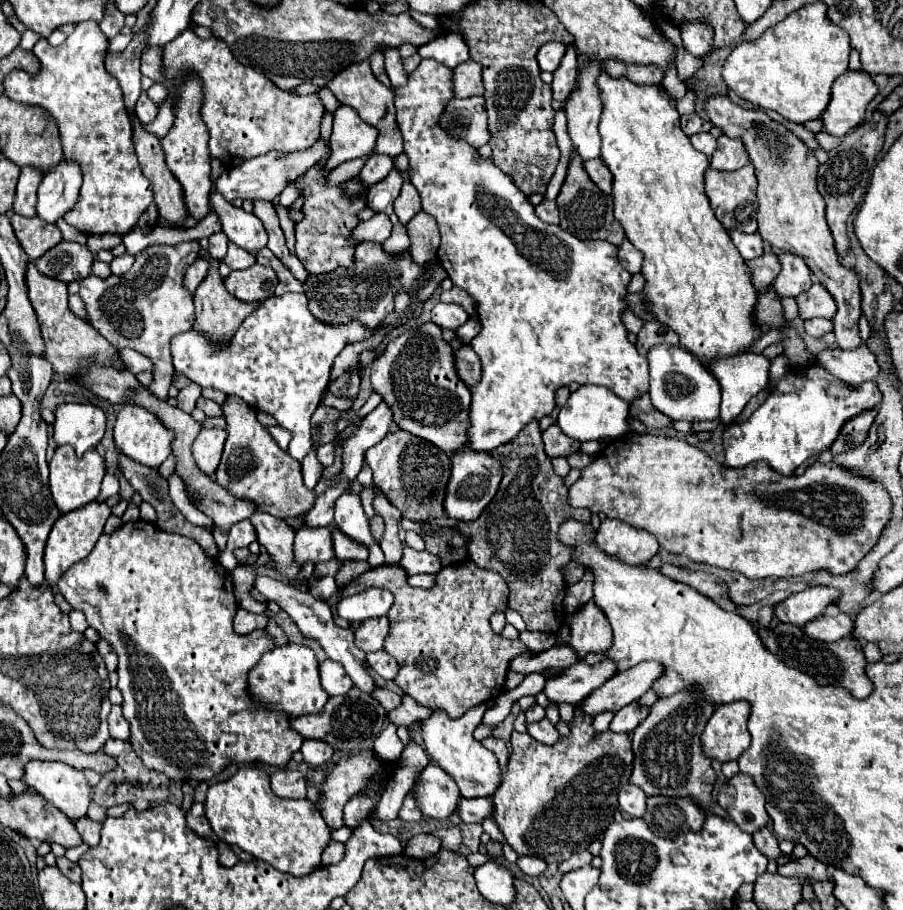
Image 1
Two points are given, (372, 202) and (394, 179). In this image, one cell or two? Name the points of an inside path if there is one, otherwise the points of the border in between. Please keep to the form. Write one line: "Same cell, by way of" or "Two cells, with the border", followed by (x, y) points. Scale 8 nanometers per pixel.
Same cell, by way of (377, 191)

